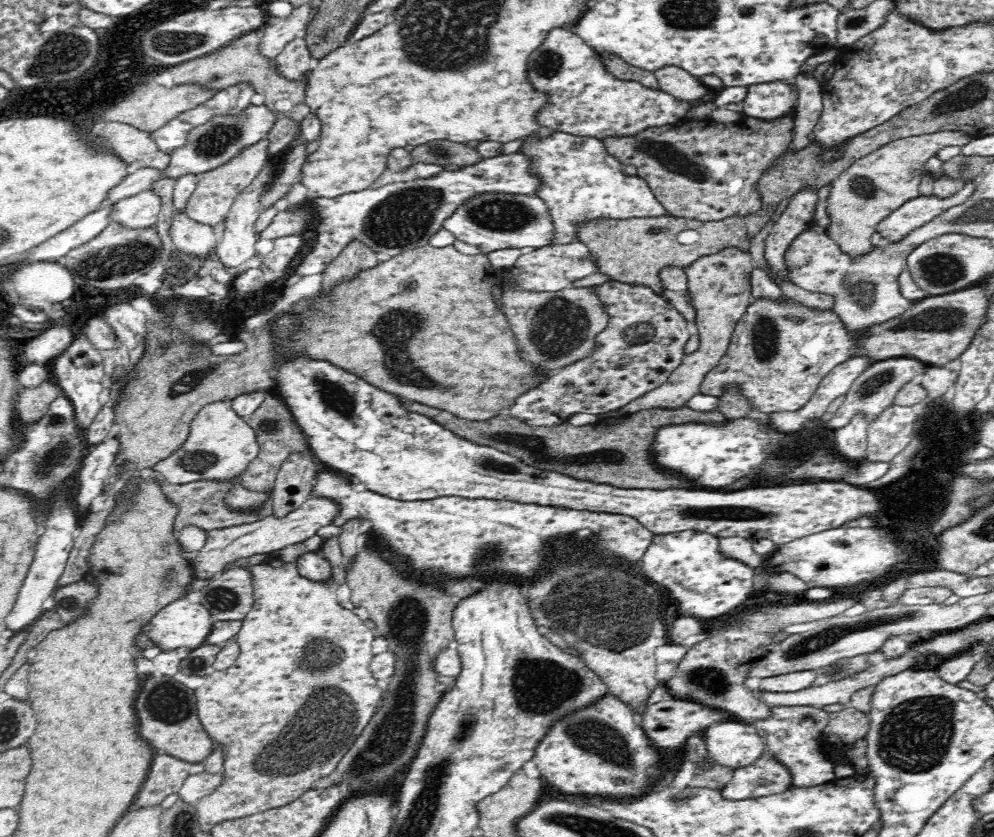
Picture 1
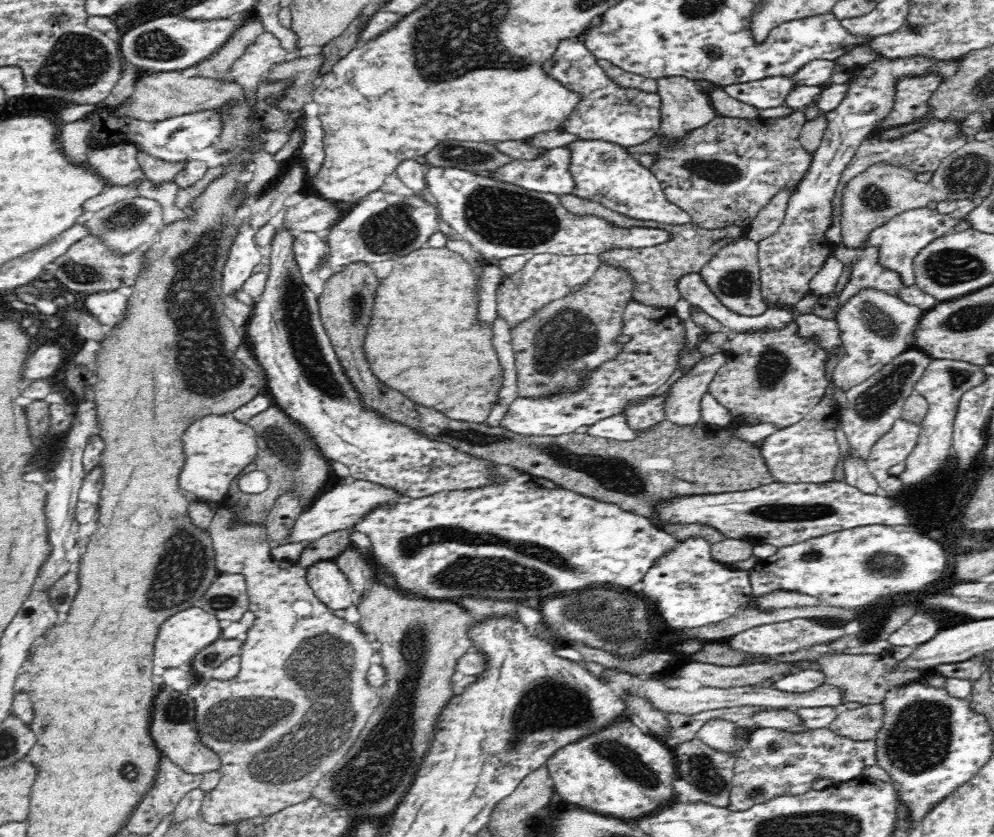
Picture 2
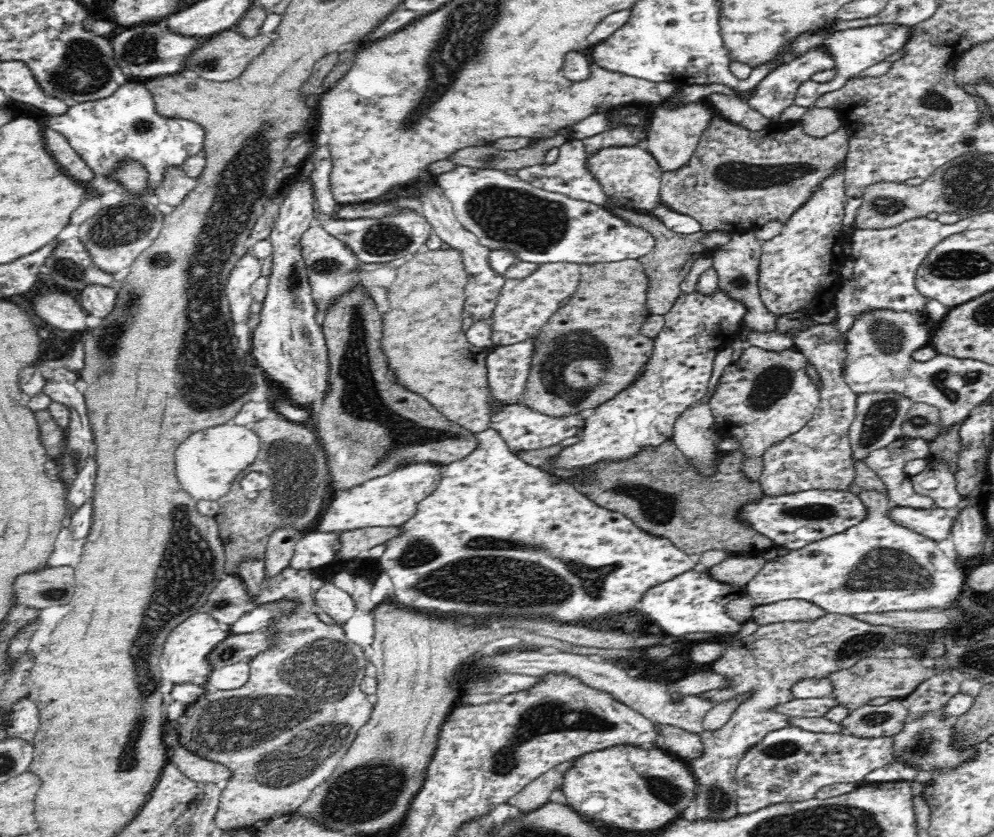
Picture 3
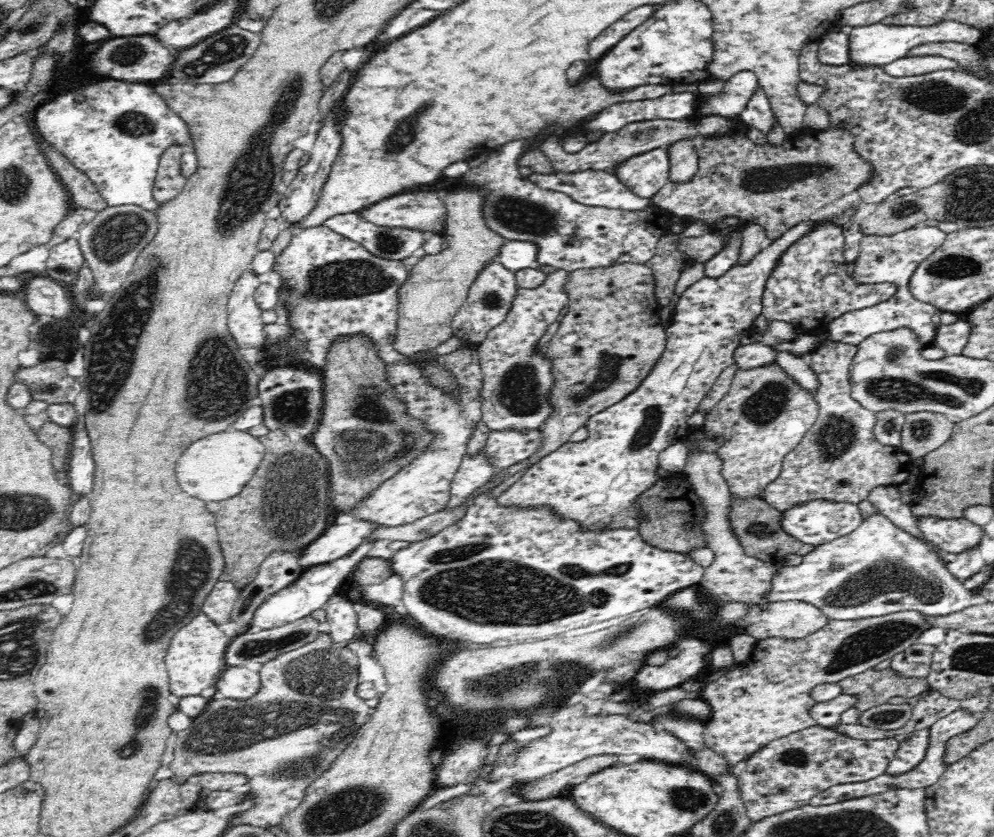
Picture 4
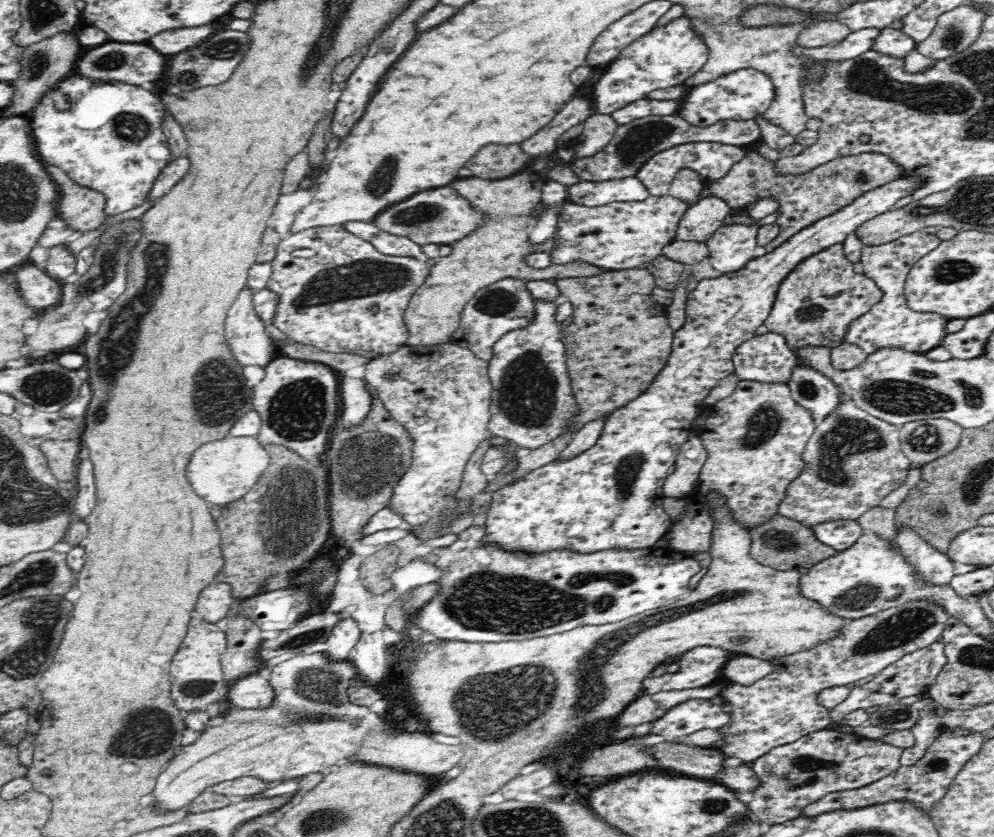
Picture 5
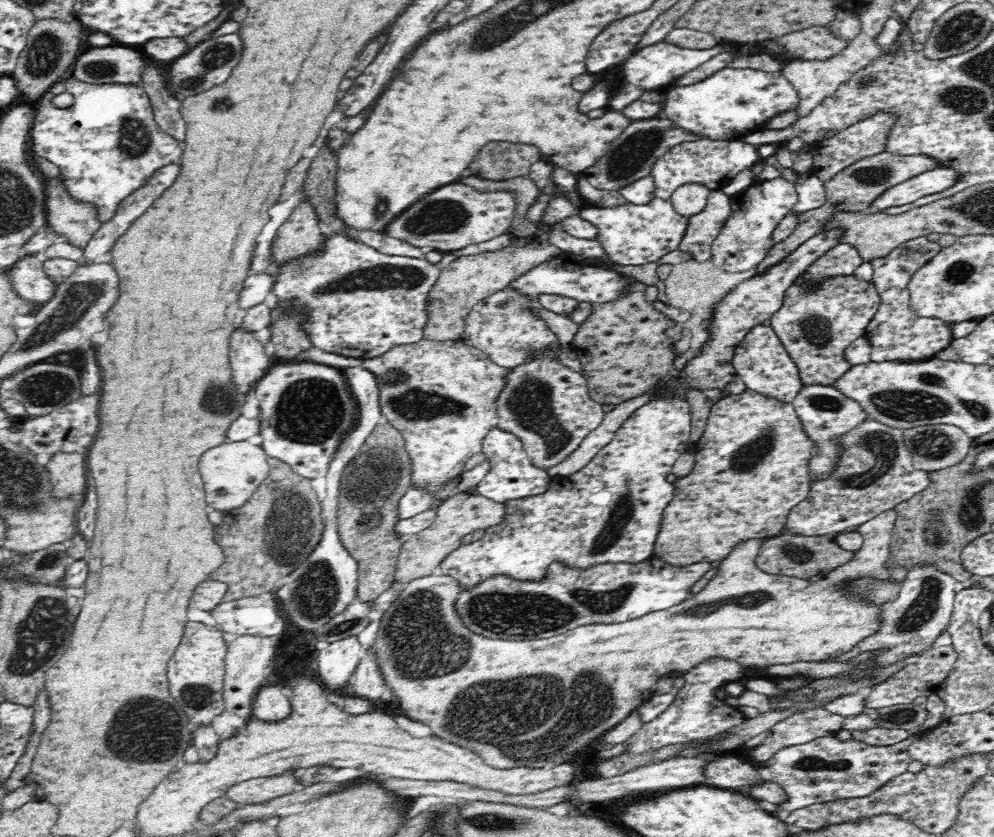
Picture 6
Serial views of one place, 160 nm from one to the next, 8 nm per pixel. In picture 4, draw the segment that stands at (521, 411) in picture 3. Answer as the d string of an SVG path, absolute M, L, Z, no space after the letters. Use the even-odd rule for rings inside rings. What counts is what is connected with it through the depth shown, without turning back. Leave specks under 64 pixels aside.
M491 432L486 441L484 453L486 461L496 467L505 469L512 464L522 462L536 454L542 442L542 432Z

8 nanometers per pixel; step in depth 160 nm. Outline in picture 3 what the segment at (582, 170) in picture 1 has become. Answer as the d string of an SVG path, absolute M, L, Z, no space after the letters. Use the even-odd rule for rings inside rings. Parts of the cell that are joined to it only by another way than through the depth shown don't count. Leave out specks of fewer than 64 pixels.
M637 146L628 148L606 148L587 158L588 169L604 187L606 195L619 200L628 211L644 211L656 215L669 230L681 235L691 235L702 231L702 226L690 216L669 210L658 201L663 169L647 149Z

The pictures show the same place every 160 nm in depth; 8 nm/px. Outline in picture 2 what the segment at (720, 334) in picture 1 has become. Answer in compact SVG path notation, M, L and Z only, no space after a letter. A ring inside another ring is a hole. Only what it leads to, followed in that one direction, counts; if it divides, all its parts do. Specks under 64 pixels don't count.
M746 235L720 248L712 258L705 263L699 272L710 291L730 310L746 317L757 317L767 311L767 304L761 296L760 267L757 243ZM726 352L705 356L671 386L665 402L666 418L671 424L679 428L696 428L700 424L701 398L726 360Z

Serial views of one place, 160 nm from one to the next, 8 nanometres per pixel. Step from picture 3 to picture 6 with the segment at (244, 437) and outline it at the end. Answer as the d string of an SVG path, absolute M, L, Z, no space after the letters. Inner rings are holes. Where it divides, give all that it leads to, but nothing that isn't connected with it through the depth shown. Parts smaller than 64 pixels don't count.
M248 441L222 444L204 452L204 456L200 458L200 472L204 478L206 502L214 510L222 510L224 513L244 506L268 476L271 469L268 458L263 447L252 445Z

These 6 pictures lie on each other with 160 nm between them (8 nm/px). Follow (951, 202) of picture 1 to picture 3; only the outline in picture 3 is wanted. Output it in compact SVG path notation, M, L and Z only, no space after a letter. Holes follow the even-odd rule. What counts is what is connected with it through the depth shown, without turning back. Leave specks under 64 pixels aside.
M965 216L956 224L946 225L924 217L904 222L896 228L856 229L851 237L852 259L855 264L853 276L844 281L840 292L836 294L836 318L830 325L834 325L834 329L844 335L860 315L867 315L872 311L886 309L912 315L924 314L930 300L922 297L916 289L918 267L944 238L968 230L970 221L970 217Z

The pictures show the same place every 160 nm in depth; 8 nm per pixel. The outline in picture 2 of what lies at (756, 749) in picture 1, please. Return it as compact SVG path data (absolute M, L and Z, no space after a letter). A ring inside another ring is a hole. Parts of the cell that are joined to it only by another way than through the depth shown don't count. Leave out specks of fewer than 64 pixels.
M712 718L708 720L697 732L699 738L704 744L723 750L724 752L739 753L747 740L738 740L736 735L736 723L730 722L725 718Z

